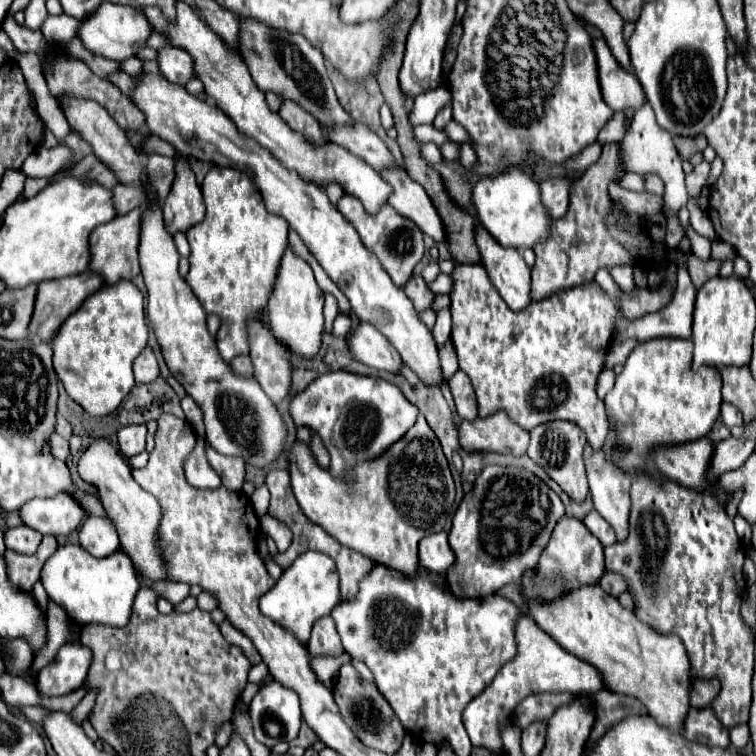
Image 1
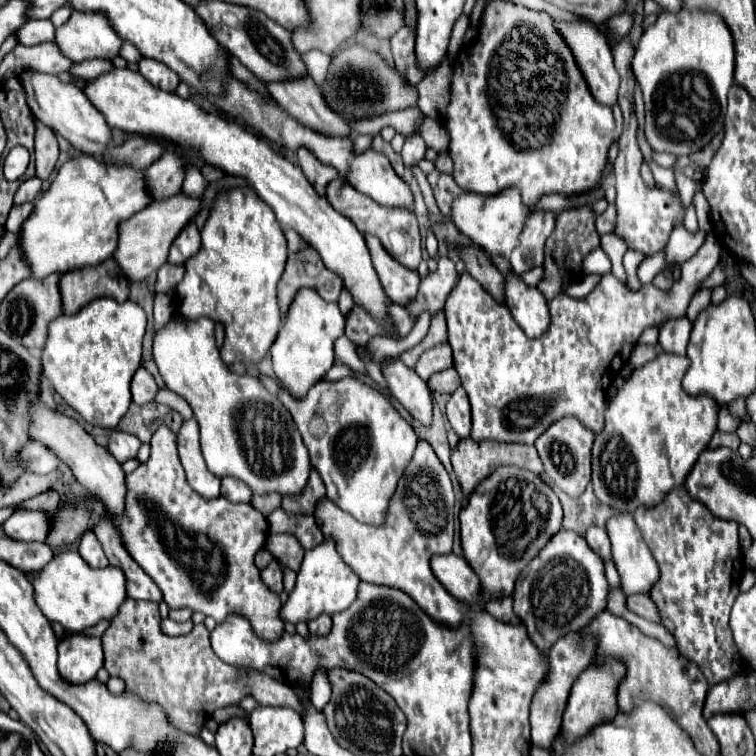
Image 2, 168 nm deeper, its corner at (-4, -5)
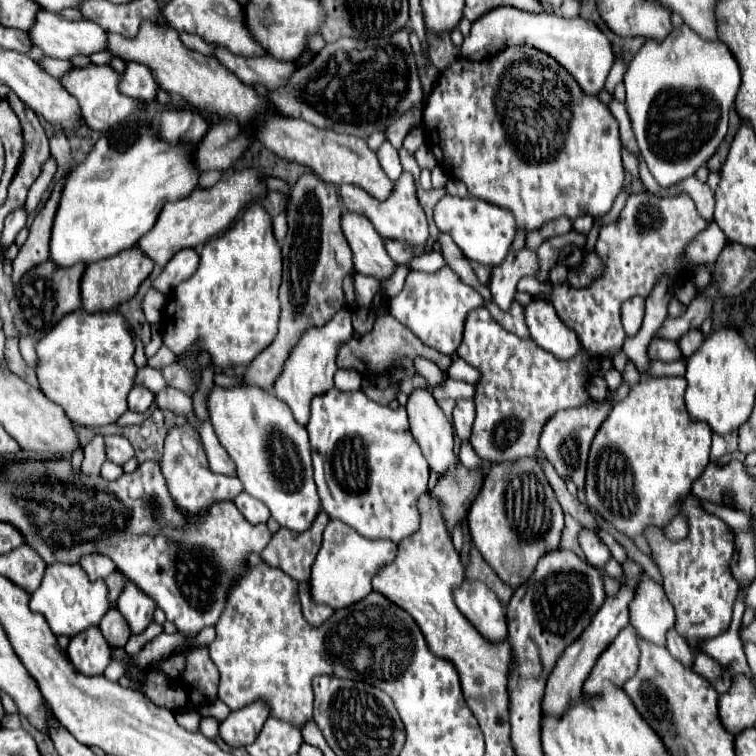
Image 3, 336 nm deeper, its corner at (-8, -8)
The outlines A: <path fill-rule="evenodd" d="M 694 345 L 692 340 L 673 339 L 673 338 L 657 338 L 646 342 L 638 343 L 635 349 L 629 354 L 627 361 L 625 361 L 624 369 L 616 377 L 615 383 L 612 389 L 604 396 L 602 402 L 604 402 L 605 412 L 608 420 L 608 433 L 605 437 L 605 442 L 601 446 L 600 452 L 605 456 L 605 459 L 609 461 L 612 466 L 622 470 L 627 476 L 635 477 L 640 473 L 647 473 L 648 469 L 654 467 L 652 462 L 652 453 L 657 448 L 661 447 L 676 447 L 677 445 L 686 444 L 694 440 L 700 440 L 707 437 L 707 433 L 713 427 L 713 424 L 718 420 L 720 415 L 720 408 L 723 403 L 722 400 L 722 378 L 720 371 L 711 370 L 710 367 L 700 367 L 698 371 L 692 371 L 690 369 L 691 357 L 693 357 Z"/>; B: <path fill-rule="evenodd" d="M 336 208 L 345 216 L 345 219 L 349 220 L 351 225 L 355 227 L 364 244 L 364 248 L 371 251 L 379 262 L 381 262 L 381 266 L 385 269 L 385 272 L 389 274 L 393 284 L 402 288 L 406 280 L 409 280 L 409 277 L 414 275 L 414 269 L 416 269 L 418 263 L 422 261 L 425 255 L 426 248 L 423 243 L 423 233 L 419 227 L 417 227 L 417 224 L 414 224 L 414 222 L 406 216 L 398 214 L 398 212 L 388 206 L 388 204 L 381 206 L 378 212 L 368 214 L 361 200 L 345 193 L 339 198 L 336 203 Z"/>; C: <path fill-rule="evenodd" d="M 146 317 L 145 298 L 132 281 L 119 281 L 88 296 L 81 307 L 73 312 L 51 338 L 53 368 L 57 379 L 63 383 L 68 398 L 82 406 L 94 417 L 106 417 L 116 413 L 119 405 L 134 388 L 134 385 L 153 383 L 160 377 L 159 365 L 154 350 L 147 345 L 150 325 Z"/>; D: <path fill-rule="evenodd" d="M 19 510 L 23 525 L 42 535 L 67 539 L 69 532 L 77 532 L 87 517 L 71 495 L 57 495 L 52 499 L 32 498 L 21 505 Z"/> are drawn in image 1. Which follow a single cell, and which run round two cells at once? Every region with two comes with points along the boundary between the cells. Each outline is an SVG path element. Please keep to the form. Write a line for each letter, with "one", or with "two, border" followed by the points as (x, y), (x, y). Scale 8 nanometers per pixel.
A: one
B: one
C: two, border (147, 347), (132, 362), (131, 369), (136, 384)
D: one

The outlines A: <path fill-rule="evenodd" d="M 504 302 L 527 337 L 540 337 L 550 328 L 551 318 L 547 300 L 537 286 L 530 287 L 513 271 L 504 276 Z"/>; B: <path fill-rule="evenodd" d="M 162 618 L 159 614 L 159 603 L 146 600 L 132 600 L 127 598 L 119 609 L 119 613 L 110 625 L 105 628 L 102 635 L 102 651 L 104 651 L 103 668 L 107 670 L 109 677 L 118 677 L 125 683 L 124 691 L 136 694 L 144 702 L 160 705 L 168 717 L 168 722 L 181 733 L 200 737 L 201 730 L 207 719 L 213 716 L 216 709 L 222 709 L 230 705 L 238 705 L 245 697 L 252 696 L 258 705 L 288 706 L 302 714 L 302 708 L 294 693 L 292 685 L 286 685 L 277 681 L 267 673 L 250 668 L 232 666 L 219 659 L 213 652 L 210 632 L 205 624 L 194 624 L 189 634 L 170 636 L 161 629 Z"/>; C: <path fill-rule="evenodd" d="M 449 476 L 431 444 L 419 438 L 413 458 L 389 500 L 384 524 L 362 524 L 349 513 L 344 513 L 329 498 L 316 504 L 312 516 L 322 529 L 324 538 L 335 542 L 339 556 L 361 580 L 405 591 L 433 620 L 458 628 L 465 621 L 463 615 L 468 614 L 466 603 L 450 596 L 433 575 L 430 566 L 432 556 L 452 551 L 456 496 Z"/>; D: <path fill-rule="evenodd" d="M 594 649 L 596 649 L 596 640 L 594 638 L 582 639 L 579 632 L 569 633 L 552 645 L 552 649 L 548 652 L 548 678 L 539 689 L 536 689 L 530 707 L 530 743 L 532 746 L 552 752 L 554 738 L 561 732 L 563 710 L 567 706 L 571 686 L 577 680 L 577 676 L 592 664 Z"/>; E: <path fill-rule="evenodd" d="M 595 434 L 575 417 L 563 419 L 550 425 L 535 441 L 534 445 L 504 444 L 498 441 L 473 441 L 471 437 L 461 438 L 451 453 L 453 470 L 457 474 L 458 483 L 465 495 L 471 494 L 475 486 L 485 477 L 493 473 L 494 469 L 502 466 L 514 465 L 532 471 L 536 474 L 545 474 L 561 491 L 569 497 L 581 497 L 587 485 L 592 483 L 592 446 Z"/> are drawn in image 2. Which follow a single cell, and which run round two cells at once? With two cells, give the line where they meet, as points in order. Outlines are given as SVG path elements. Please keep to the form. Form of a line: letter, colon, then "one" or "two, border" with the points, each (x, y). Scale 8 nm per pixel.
A: one
B: one
C: one
D: one
E: two, border (534, 445), (540, 459), (544, 473)

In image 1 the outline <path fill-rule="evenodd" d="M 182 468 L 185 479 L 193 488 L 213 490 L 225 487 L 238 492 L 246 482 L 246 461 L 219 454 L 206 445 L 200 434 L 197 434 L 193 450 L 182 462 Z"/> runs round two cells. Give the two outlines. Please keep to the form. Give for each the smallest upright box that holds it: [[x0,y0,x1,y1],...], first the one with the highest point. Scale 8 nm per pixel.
[[182,434,222,490],[206,445,246,492]]

